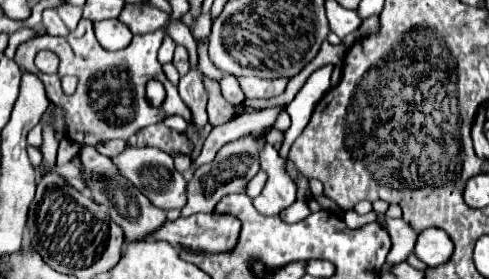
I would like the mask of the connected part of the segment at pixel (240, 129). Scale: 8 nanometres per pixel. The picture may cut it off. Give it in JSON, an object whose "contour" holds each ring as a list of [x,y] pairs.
{"contour":[[[276,106],[276,108],[252,112],[252,114],[240,114],[240,116],[234,116],[230,122],[226,122],[226,124],[222,124],[222,126],[214,126],[214,130],[212,130],[210,136],[206,138],[204,148],[202,148],[202,152],[200,152],[200,156],[196,158],[194,164],[196,164],[196,166],[202,166],[202,164],[206,164],[206,162],[212,162],[214,156],[216,156],[216,152],[218,152],[224,144],[228,144],[228,142],[232,142],[232,140],[236,140],[236,138],[240,138],[240,136],[244,136],[244,134],[260,132],[262,128],[272,126],[274,120],[276,120],[276,116],[278,116],[276,112],[278,112],[280,108],[284,108],[284,106]]]}

